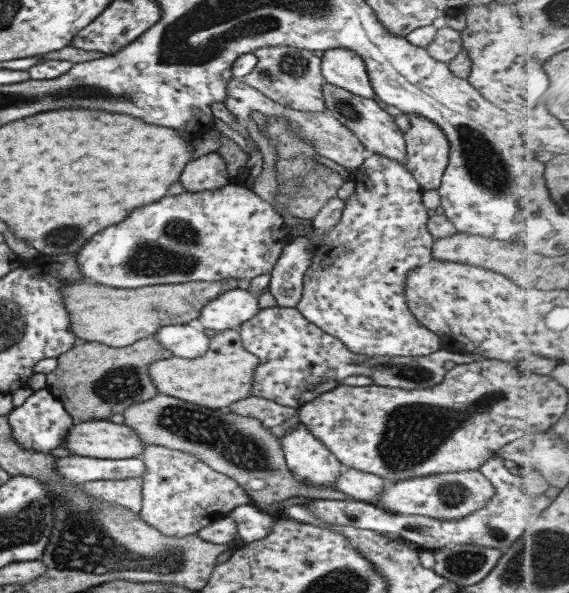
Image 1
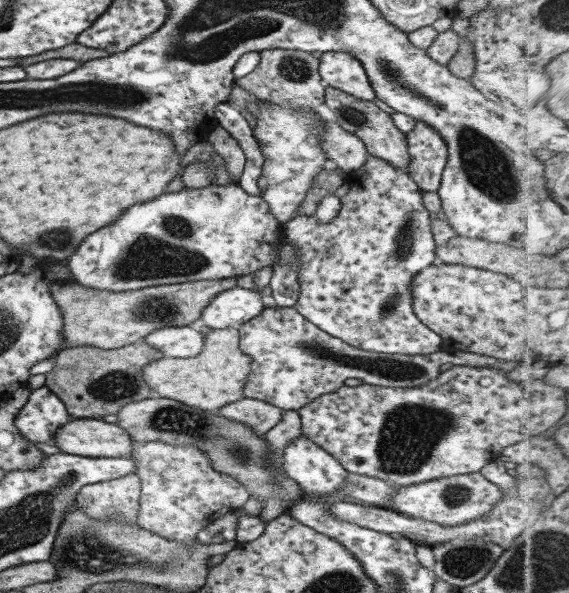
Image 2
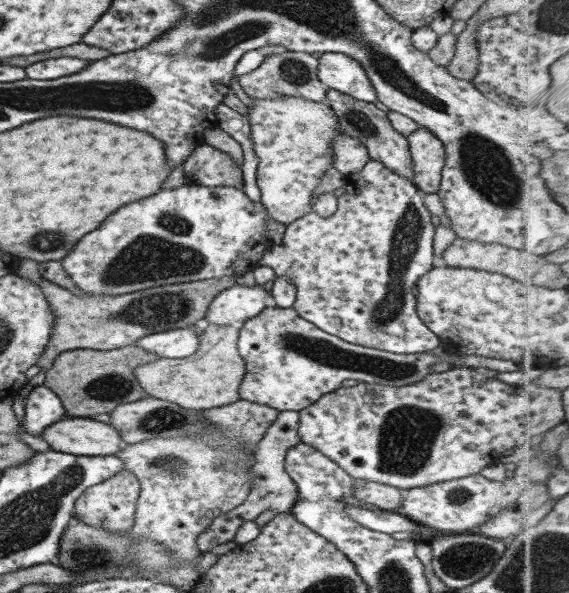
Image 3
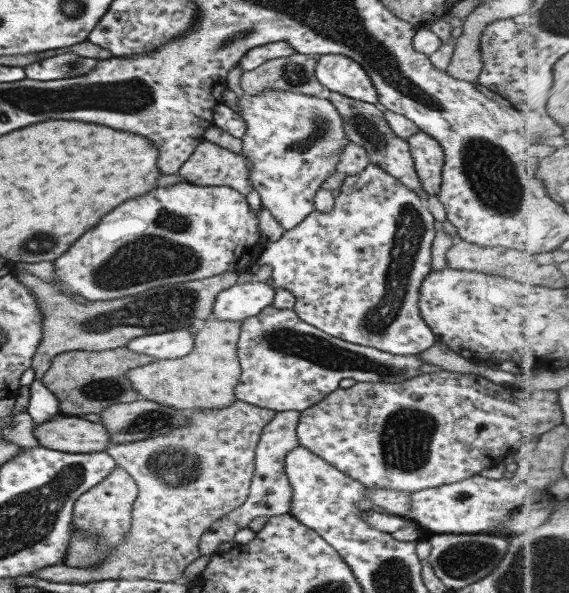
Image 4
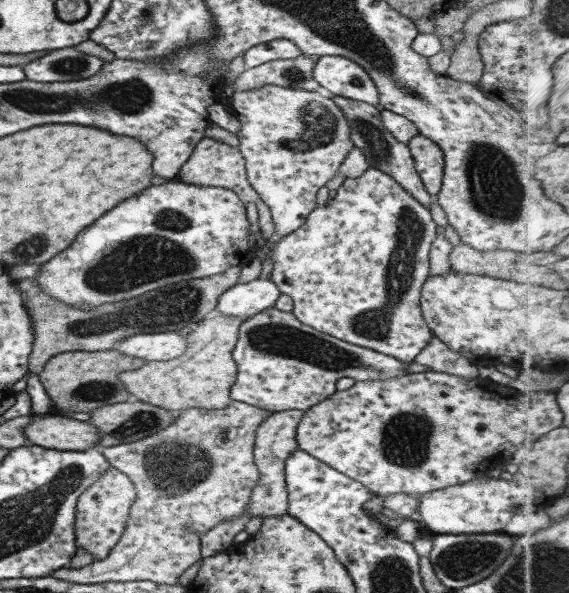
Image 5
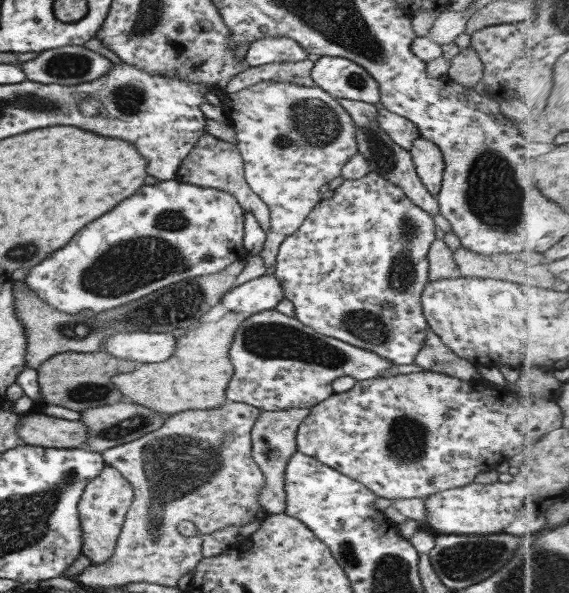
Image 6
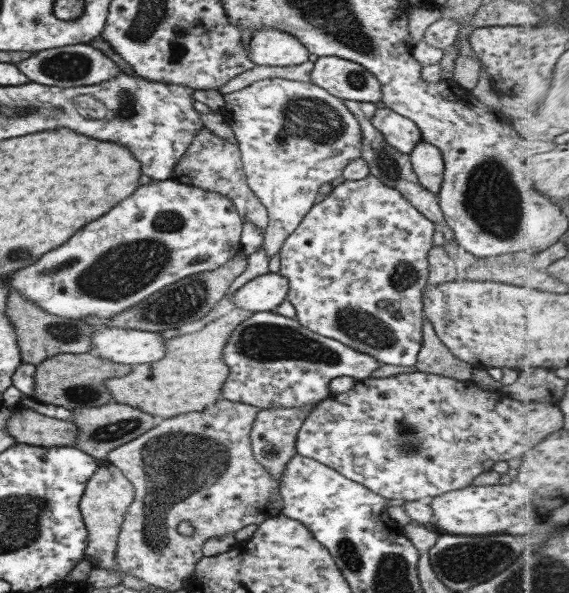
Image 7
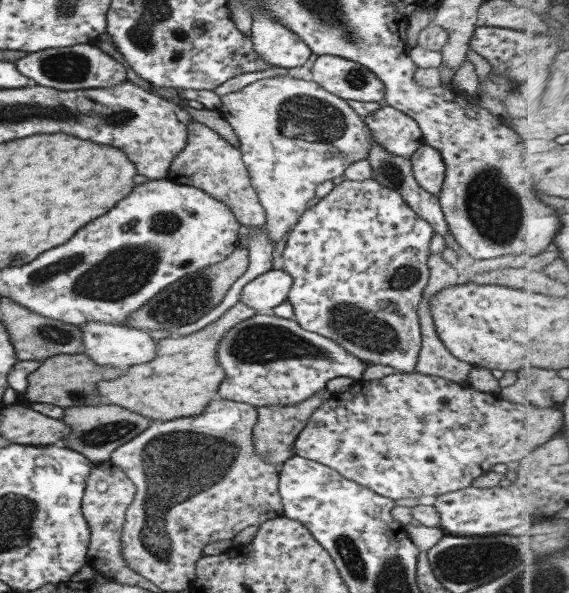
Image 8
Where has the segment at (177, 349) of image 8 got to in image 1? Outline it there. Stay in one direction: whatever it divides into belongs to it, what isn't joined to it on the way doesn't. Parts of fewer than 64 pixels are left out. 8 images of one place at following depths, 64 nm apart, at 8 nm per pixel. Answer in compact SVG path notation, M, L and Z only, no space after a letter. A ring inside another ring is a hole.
M233 329L218 331L210 336L210 346L204 355L195 359L170 357L153 362L148 374L160 394L176 396L184 402L202 405L206 408L226 409L232 403L252 395L254 371L258 357L244 348L241 334Z

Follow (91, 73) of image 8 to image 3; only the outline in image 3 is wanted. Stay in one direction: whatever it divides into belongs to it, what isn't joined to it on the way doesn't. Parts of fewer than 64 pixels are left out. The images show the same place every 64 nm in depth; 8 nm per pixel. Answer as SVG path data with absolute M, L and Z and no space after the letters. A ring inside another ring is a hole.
M63 56L28 65L25 73L34 80L56 80L62 76L76 74L76 72L84 70L88 64L90 64L89 60Z

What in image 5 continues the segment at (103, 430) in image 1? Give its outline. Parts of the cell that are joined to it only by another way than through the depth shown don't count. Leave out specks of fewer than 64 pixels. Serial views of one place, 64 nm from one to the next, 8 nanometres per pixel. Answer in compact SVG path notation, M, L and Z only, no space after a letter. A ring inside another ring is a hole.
M57 414L34 416L24 427L24 436L32 445L61 451L86 451L98 448L100 432L89 421Z

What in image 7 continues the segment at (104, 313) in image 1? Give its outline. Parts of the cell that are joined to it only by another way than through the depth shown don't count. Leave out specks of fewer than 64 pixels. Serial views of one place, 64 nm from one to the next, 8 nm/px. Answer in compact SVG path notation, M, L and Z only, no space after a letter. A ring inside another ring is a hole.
M242 250L222 267L204 271L177 280L155 292L142 302L116 314L115 318L102 320L109 328L139 329L146 332L161 333L163 330L179 328L184 324L201 320L203 316L228 293L231 284L240 276L248 265L248 256ZM10 291L6 313L10 323L15 328L16 340L20 344L20 356L24 363L38 365L43 360L59 354L84 354L90 352L91 328L85 320L61 318L48 314L36 304L26 300L20 292Z

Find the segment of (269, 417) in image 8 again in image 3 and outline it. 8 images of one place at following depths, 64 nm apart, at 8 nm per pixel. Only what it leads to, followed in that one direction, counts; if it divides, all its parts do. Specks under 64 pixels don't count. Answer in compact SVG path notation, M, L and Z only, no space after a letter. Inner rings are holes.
M279 411L274 423L270 425L264 436L257 442L256 458L253 464L255 474L252 478L250 494L240 506L217 516L208 528L205 528L198 535L196 545L201 552L207 553L215 546L234 541L240 526L248 520L254 521L262 512L276 510L278 514L282 514L292 510L293 504L298 499L298 488L286 472L285 456L288 448L292 448L292 446L296 446L298 442L301 442L301 436L298 432L299 426L299 411Z

